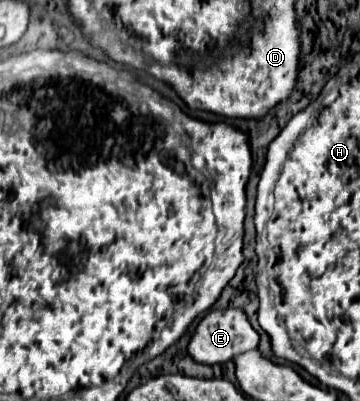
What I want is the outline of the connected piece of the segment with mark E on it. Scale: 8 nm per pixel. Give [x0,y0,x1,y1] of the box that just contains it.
[187,308,259,364]

